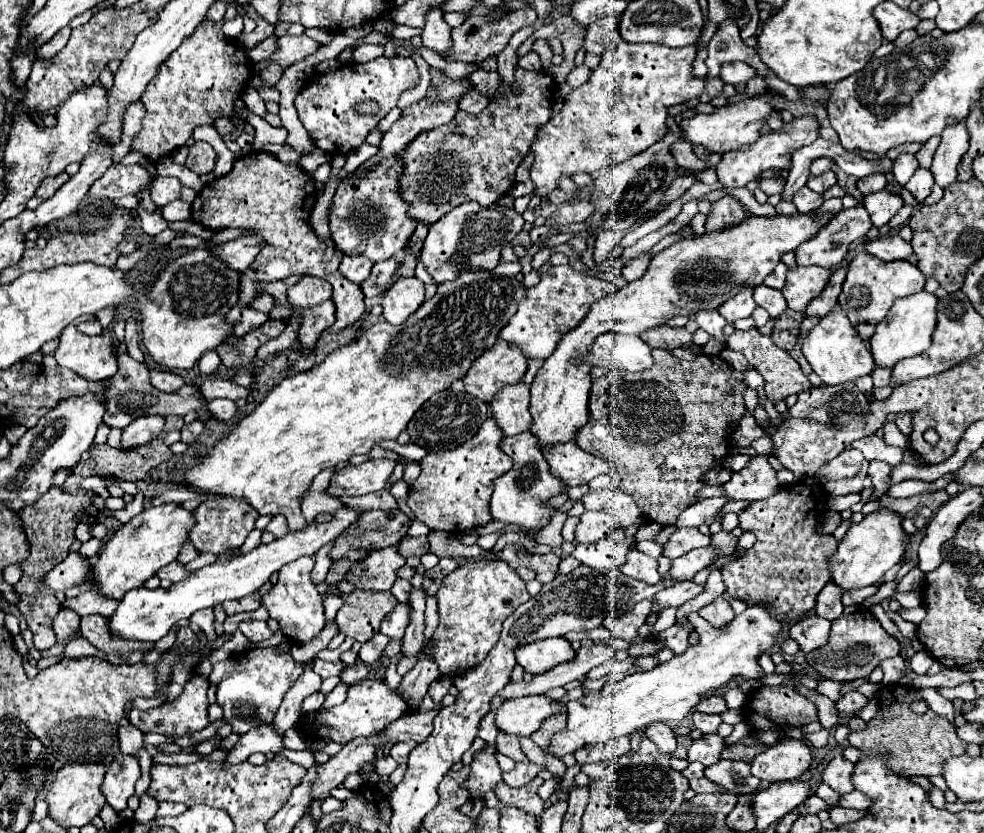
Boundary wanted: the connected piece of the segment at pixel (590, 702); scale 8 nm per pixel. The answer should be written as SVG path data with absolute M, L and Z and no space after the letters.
M749 606L727 628L721 628L721 630L713 628L697 612L690 614L690 622L699 634L699 640L701 640L699 646L687 648L681 656L675 656L673 660L669 660L665 664L659 664L657 668L653 668L649 672L637 672L637 674L625 676L619 682L609 682L601 690L589 692L583 698L569 702L567 704L567 716L569 718L567 718L565 730L557 732L551 740L551 744L543 748L543 752L553 754L555 758L563 758L565 754L573 754L577 748L595 746L595 744L601 744L601 742L607 742L607 740L613 740L613 738L619 738L619 736L629 736L633 732L641 732L653 722L669 722L669 720L679 722L679 720L683 720L693 710L693 706L701 700L701 696L705 696L713 688L725 686L733 676L741 676L745 680L761 678L763 670L757 664L755 656L761 656L763 652L769 652L775 646L777 634L781 630L781 622L773 614L769 614L765 610L765 606Z

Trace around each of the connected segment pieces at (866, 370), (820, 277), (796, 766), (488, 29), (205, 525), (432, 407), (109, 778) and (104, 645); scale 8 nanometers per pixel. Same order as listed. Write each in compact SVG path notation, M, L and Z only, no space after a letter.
M841 308L831 310L825 318L819 320L817 326L809 330L809 334L803 340L803 354L811 364L813 372L817 372L823 384L829 386L837 382L857 380L873 372L873 356L869 352L869 346L857 336L857 330L853 330L847 314Z
M795 266L787 272L787 282L783 288L783 296L787 300L789 310L805 312L809 302L821 294L821 290L829 284L831 270L821 266Z
M783 738L759 754L751 764L751 774L763 784L797 780L811 764L811 748L803 742Z
M525 8L525 10L513 10L511 14L507 14L501 22L487 22L485 16L477 16L477 18L467 18L461 26L451 30L451 38L453 38L453 48L449 50L449 54L445 56L449 62L461 60L461 62L483 62L489 56L497 56L507 42L511 40L511 36L525 28L525 26L533 26L537 20L537 14L533 8Z
M213 498L201 502L195 510L195 526L189 530L189 542L199 550L199 552L213 552L213 550L227 550L227 548L237 548L245 542L245 536L249 534L249 524L255 524L257 520L257 510L249 506L245 500L233 500L233 498Z
M447 388L443 392L433 394L429 398L429 402L425 402L425 406L421 406L421 410L417 410L417 414L409 422L407 434L411 436L413 444L425 448L427 452L453 450L477 434L479 426L487 420L487 410L489 408L485 402L473 398L465 390Z
M119 754L107 768L105 782L101 786L105 800L117 812L127 808L127 798L135 794L135 782L139 780L139 762L133 756Z
M101 614L83 616L81 618L81 636L107 656L109 654L127 656L131 652L151 652L155 648L155 646L149 646L143 642L125 642L125 638L109 638L109 630L105 630L107 624L109 624L107 616L101 616Z

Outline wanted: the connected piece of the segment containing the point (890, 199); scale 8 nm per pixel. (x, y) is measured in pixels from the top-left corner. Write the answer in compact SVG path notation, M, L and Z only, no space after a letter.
M881 190L881 192L875 192L871 196L865 196L863 206L869 212L873 226L881 228L897 214L897 210L903 206L903 200L895 194L889 194L887 190Z

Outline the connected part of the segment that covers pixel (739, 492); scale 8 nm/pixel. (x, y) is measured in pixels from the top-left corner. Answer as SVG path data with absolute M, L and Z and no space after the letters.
M755 454L741 472L735 472L731 480L723 484L723 496L729 500L749 500L749 502L763 500L763 498L773 496L777 490L779 490L779 484L775 478L775 470L769 466L765 454Z

